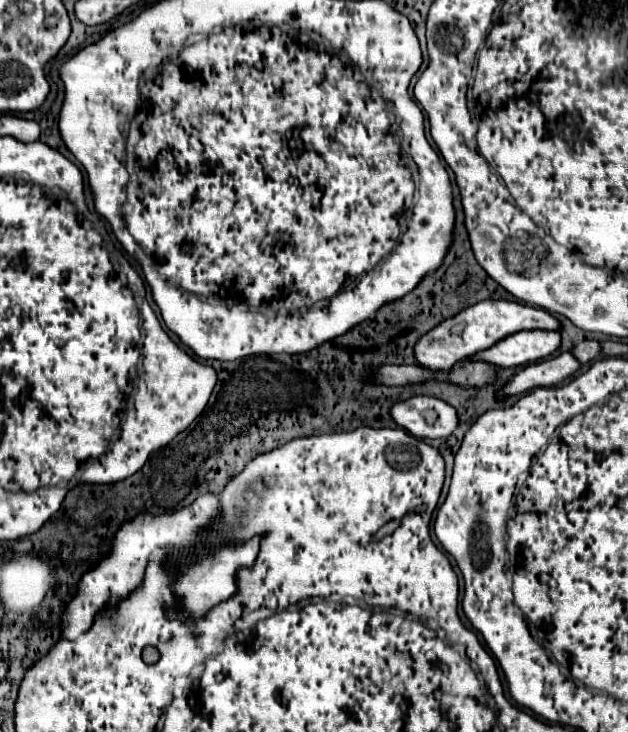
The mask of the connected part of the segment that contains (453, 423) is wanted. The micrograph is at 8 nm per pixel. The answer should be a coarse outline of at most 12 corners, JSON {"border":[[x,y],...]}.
{"border":[[431,396],[391,408],[393,420],[417,438],[447,438],[457,410]]}

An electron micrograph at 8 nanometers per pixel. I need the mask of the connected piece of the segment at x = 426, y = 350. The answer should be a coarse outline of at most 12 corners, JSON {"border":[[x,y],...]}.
{"border":[[485,300],[427,332],[425,368],[451,368],[523,330],[559,330],[547,310]]}

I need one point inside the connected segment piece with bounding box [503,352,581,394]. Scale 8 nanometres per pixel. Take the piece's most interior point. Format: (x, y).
(552, 372)

